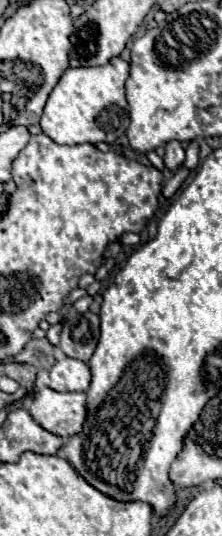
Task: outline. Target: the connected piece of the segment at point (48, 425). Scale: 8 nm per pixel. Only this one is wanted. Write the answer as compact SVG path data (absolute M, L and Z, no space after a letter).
M42 388L32 400L30 414L42 428L68 440L80 434L86 422L86 392L56 392Z

